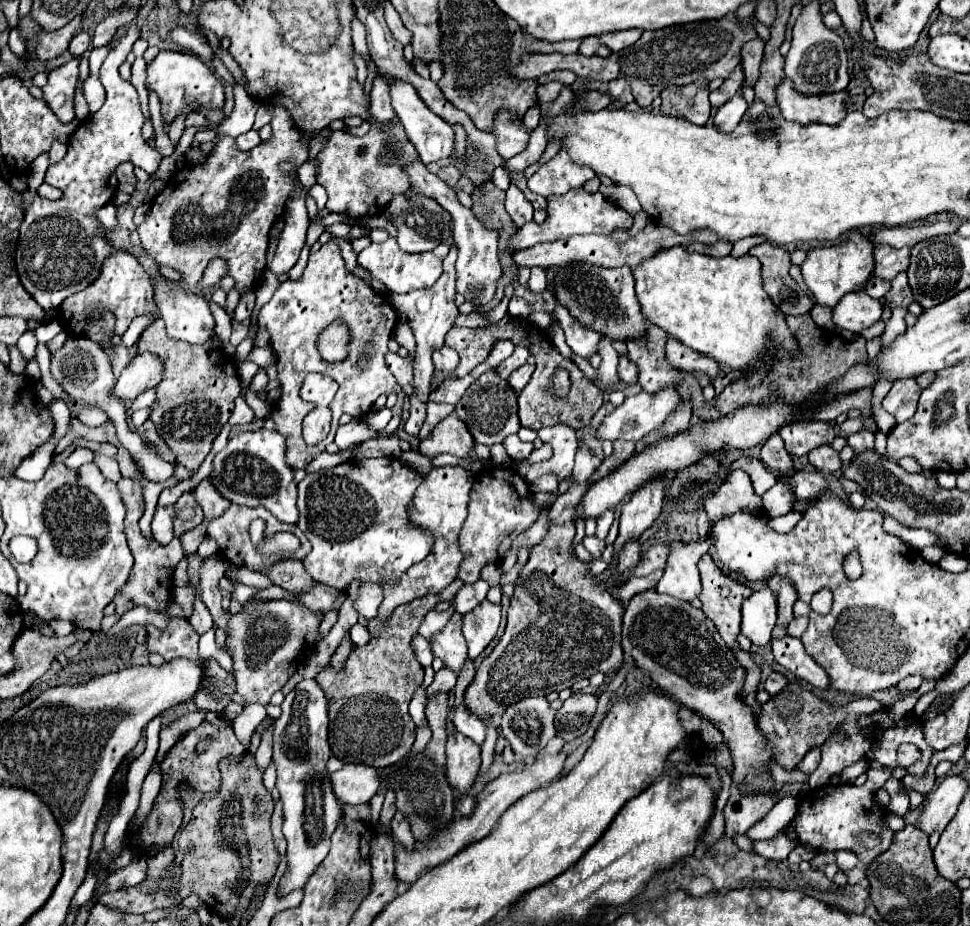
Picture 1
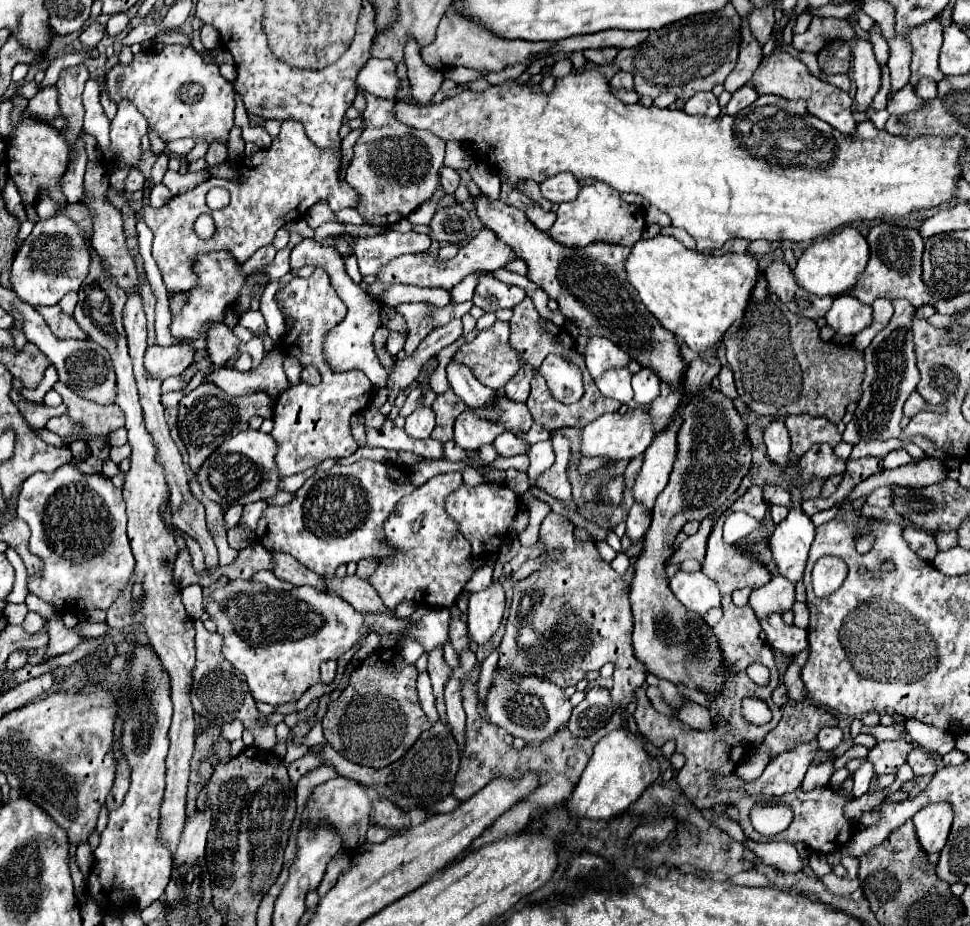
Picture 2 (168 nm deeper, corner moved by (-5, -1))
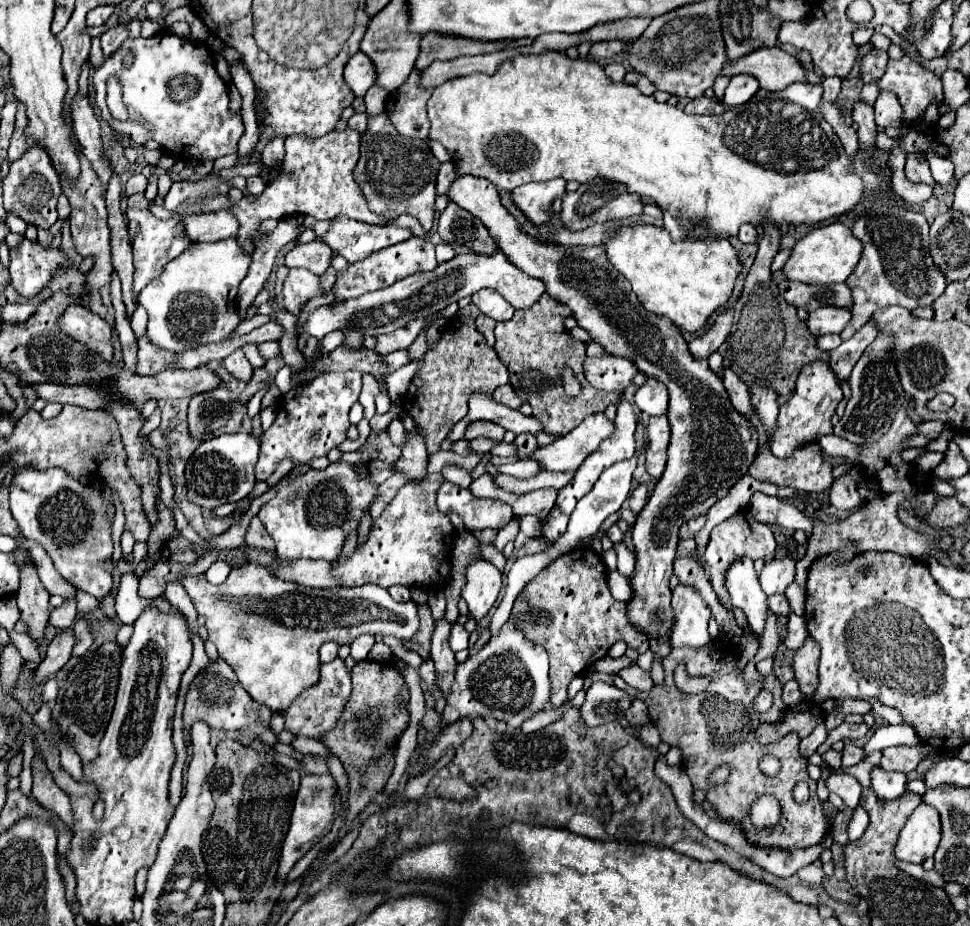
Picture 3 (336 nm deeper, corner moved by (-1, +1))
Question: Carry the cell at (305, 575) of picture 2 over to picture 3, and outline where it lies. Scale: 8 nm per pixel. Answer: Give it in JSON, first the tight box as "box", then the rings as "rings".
{"box":[246,517,274,549],"rings":[[[252,517],[250,525],[248,525],[248,531],[246,531],[246,543],[248,545],[258,545],[262,549],[274,549],[274,541],[272,537],[268,537],[264,525],[260,523],[258,517]]]}

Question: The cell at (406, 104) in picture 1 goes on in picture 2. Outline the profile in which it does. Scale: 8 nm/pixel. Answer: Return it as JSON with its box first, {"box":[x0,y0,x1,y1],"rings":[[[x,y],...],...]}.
{"box":[358,57,400,101],"rings":[[[372,57],[360,71],[358,75],[358,87],[364,91],[384,97],[390,101],[398,101],[398,89],[400,89],[400,79],[396,75],[396,63],[388,59],[376,59]]]}

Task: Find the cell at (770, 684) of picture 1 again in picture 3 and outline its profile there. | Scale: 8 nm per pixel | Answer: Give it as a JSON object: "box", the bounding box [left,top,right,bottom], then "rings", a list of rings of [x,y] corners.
{"box":[794,635,820,697],"rings":[[[808,635],[804,645],[794,655],[794,673],[796,673],[794,677],[800,685],[800,691],[808,697],[812,697],[816,687],[818,687],[818,673],[816,673],[818,657],[820,657],[820,647]]]}

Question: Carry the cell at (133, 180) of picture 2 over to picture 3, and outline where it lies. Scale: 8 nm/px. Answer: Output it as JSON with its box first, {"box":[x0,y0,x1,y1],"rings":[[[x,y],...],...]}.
{"box":[124,173,148,197],"rings":[[[136,173],[136,175],[132,175],[132,177],[128,179],[124,191],[126,191],[126,195],[130,197],[130,195],[134,195],[134,193],[144,193],[144,191],[146,191],[146,185],[148,185],[148,179],[146,179],[142,173]]]}

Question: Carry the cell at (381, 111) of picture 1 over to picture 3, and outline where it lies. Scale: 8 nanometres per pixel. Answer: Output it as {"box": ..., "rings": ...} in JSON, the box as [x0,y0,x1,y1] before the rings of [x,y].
{"box":[430,51,890,237],"rings":[[[546,51],[546,53],[538,53],[538,55],[516,55],[508,61],[504,61],[496,69],[494,75],[472,73],[468,77],[454,77],[452,81],[438,85],[430,97],[430,123],[432,123],[430,139],[436,139],[444,145],[444,149],[450,153],[450,157],[456,165],[456,173],[460,173],[460,175],[468,173],[474,177],[488,179],[498,189],[512,191],[512,189],[516,189],[524,183],[530,183],[530,181],[550,181],[556,177],[562,177],[566,181],[578,181],[578,183],[586,183],[594,177],[608,177],[608,179],[626,183],[630,193],[652,197],[660,207],[668,209],[672,215],[676,215],[680,211],[680,217],[684,219],[682,221],[684,227],[690,227],[692,221],[700,219],[700,221],[704,221],[704,227],[708,233],[732,237],[732,235],[738,235],[740,225],[752,223],[758,227],[764,217],[770,217],[778,225],[782,221],[786,221],[790,225],[814,225],[814,223],[830,219],[834,215],[842,215],[842,213],[850,211],[856,203],[860,203],[866,195],[880,191],[882,185],[888,181],[890,171],[886,171],[886,175],[880,177],[870,169],[872,165],[886,165],[888,151],[876,149],[874,151],[876,159],[866,161],[866,163],[856,163],[856,167],[854,167],[854,163],[850,165],[846,153],[842,149],[838,151],[838,137],[834,135],[830,123],[826,123],[824,115],[820,113],[820,101],[822,101],[822,85],[792,83],[790,87],[786,87],[782,91],[774,91],[774,93],[760,89],[750,101],[728,109],[722,115],[686,115],[682,109],[678,109],[674,105],[658,103],[654,97],[642,95],[634,85],[630,85],[626,81],[620,81],[620,83],[610,81],[606,77],[604,69],[592,59],[570,59],[566,55],[566,51]]]}

